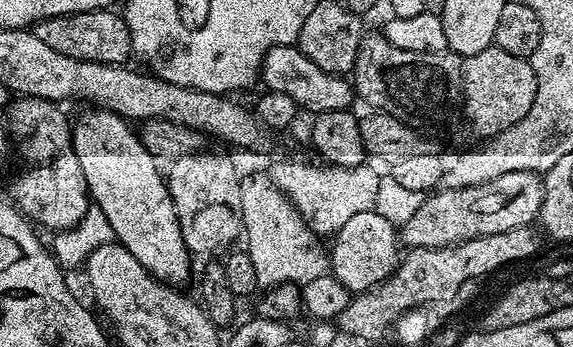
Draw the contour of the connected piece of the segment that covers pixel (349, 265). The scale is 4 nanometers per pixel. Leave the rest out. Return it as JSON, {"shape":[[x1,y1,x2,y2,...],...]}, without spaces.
{"shape":[[376,210,364,211,351,217,351,220,337,231,332,243,333,251,331,247,329,253,332,274,350,293,360,293,368,291,370,287,376,287,393,272,399,262,396,230,391,228]]}

